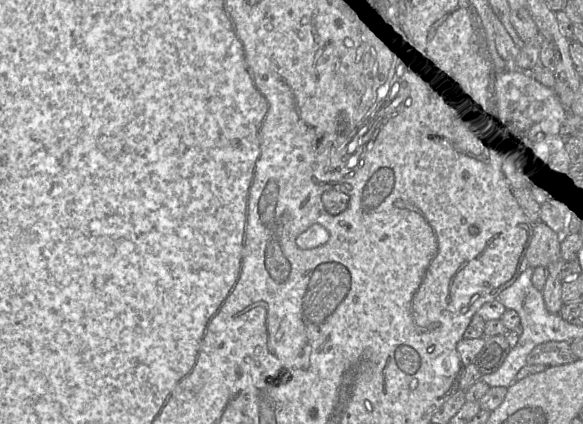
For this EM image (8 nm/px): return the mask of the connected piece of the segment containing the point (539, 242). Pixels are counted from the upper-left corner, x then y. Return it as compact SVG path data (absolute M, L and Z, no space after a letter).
M544 222L534 223L532 238L525 254L528 266L546 268L559 261L560 242L561 234L553 231Z

